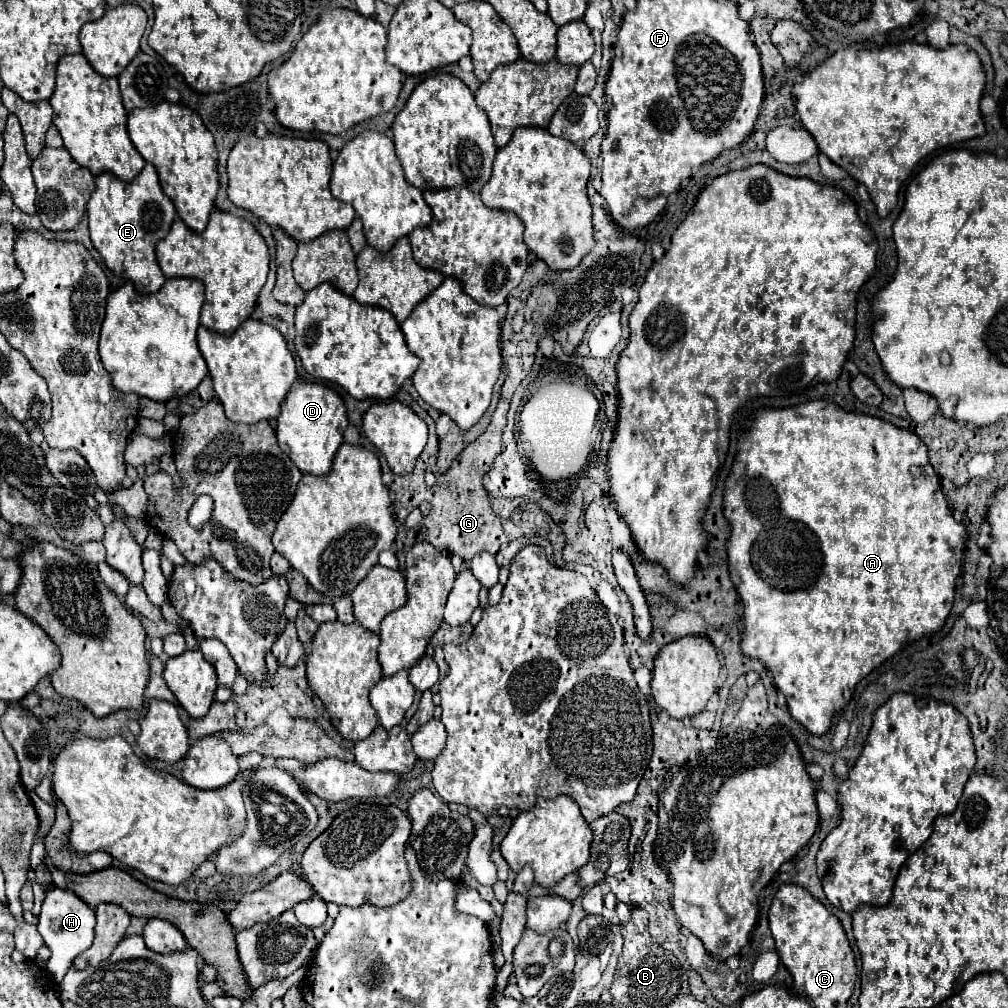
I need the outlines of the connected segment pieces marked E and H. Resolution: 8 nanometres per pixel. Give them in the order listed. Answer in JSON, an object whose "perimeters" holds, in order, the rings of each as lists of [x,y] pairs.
{"perimeters":[[[[146,164],[144,170],[134,178],[134,182],[124,182],[110,172],[96,176],[96,190],[92,192],[86,206],[90,222],[90,238],[94,248],[100,252],[106,266],[126,280],[134,282],[140,294],[154,294],[164,282],[154,248],[160,238],[164,238],[176,220],[176,210],[172,200],[162,192],[156,168]]],[[[50,888],[46,892],[42,912],[38,916],[38,932],[44,938],[44,944],[50,948],[52,956],[46,962],[46,970],[52,974],[56,982],[62,982],[64,974],[72,966],[72,960],[88,950],[92,946],[94,938],[94,910],[84,904],[82,898],[78,898],[72,890],[62,890],[62,888]]]]}

